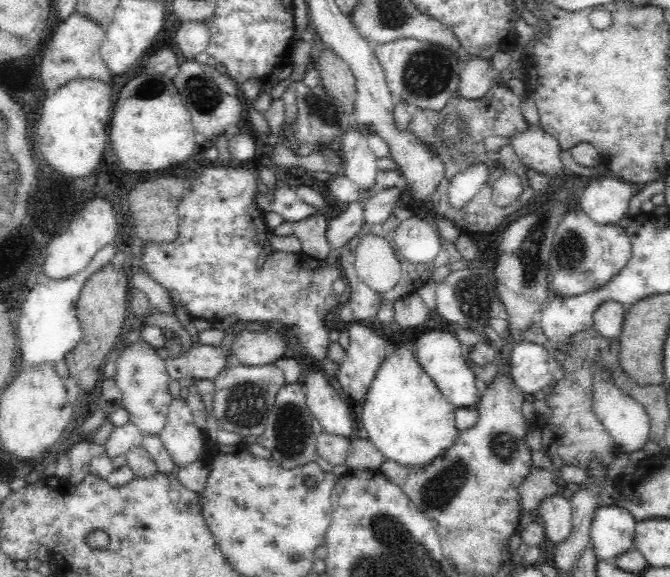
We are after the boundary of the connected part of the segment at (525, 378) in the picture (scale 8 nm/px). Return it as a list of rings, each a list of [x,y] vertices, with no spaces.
[[[518,342],[509,356],[509,373],[512,382],[527,398],[554,379],[554,372],[559,361],[554,358],[554,351],[534,342]]]

